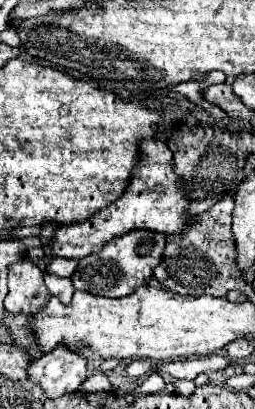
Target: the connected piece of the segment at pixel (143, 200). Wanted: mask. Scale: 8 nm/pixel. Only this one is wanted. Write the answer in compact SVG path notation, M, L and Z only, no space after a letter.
M160 137L138 139L138 163L124 193L108 207L90 215L90 219L56 227L48 247L54 257L82 259L88 253L100 251L110 239L122 237L124 233L134 229L146 229L164 235L180 231L192 219L186 215L188 201L182 197L180 187L182 179L178 179L172 171L172 151L166 147L166 143L160 141Z

